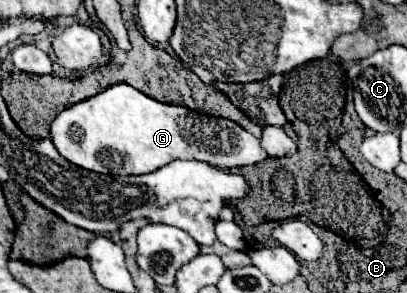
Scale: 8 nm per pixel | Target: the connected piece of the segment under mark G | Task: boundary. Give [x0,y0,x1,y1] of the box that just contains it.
[51,82,267,176]

